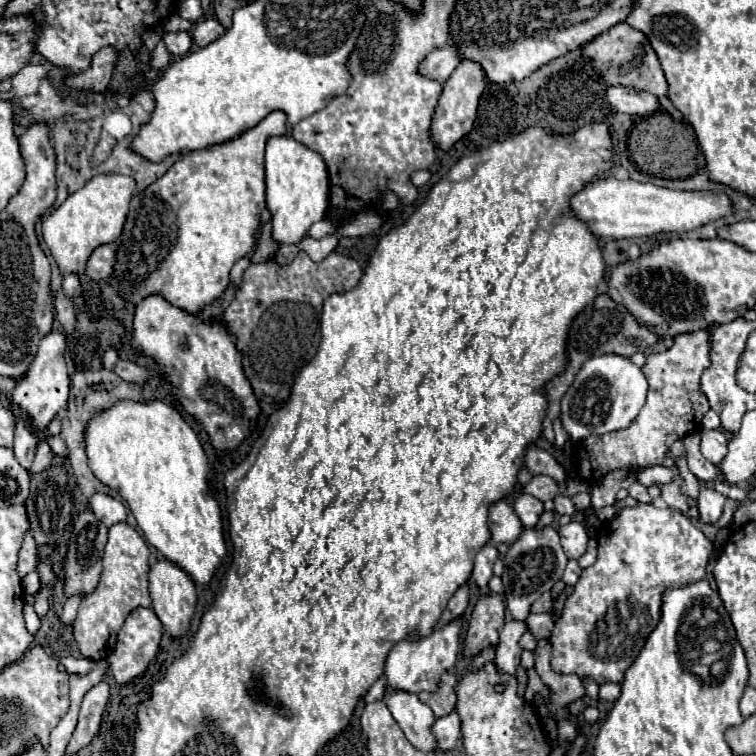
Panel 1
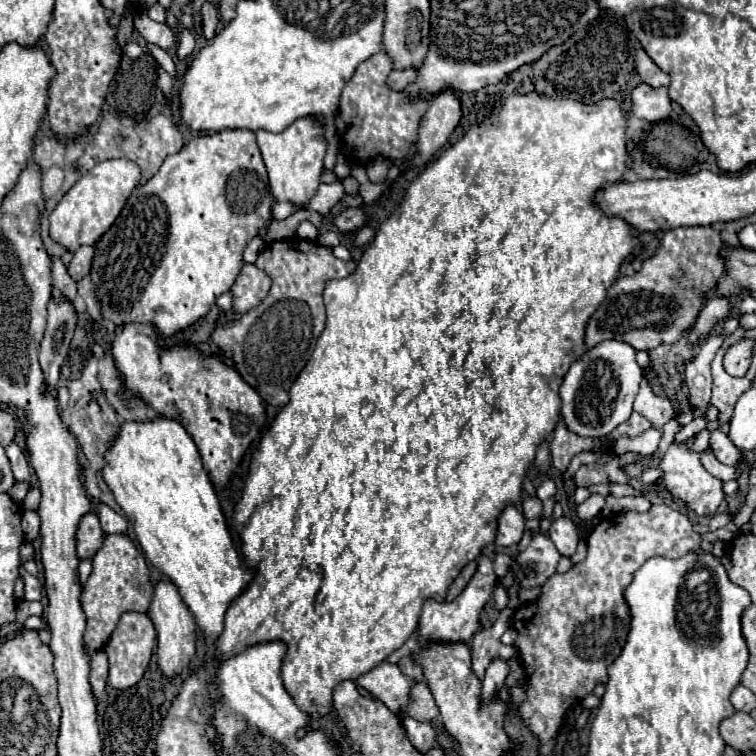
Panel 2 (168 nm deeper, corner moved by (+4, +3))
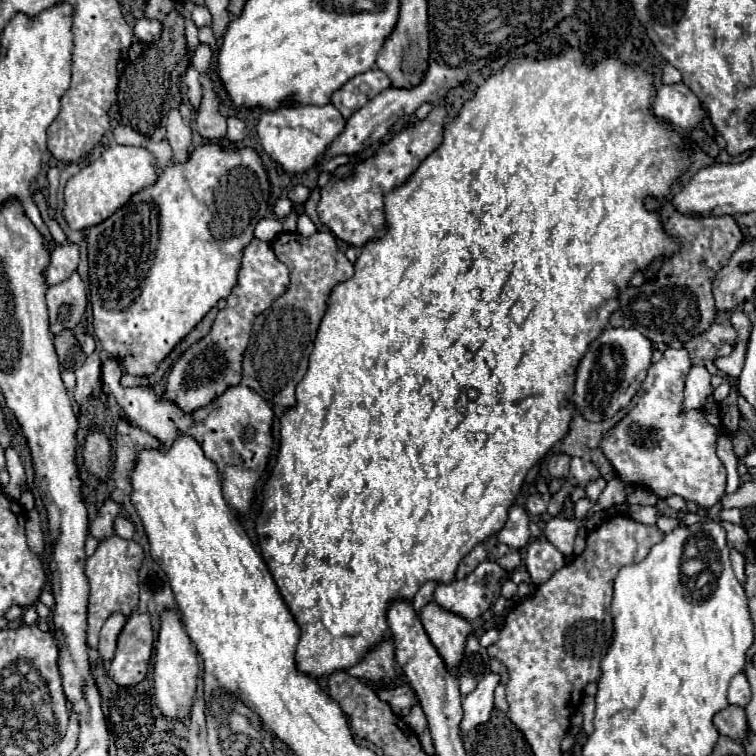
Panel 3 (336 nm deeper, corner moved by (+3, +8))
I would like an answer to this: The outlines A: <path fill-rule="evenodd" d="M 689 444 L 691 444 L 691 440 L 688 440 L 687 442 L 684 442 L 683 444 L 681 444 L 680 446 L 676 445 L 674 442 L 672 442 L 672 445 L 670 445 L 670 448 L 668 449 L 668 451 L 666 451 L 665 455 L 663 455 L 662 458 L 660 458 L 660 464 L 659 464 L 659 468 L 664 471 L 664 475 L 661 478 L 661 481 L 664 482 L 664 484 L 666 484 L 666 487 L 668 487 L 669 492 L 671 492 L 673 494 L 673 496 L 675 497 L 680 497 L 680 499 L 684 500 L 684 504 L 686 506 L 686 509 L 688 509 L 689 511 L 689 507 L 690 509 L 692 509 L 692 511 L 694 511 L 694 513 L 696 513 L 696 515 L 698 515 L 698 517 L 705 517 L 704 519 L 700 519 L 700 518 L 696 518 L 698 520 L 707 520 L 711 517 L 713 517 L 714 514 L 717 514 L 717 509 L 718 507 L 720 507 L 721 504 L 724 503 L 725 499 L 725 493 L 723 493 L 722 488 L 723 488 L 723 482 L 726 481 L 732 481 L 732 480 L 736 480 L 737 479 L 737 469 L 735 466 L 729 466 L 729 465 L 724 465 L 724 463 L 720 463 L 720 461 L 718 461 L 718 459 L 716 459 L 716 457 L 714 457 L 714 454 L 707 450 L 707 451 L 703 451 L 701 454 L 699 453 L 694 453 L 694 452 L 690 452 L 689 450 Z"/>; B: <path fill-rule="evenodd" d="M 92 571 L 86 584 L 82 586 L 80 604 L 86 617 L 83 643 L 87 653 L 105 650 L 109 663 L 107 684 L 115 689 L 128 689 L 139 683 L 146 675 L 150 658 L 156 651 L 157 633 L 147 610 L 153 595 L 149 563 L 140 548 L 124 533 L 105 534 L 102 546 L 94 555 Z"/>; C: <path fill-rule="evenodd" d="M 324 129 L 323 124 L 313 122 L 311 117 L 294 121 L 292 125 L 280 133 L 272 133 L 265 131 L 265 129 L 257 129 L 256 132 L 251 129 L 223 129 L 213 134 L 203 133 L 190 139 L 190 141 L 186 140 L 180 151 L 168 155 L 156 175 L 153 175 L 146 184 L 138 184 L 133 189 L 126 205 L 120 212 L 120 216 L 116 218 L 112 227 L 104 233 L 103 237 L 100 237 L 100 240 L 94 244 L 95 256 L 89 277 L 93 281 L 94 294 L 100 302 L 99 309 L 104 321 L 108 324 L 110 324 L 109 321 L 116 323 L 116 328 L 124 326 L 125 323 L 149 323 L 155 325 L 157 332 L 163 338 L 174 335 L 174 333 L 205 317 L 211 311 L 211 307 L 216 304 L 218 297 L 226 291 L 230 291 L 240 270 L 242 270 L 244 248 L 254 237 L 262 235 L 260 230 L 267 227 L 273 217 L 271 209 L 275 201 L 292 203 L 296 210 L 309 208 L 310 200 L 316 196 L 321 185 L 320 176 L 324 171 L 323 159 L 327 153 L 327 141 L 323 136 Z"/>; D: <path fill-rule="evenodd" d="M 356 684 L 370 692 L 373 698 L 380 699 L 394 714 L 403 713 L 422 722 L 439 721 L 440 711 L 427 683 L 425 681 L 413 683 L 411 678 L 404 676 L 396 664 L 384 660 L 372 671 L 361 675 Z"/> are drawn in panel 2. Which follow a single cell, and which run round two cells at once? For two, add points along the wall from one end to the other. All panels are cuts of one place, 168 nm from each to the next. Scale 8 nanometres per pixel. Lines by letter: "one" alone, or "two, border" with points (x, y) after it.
A: two, border (700, 454), (699, 460), (701, 464), (722, 482)
B: two, border (146, 613), (138, 610), (126, 611), (113, 628), (112, 634), (105, 644), (105, 649)
C: two, border (255, 132), (255, 141), (266, 169), (269, 190), (275, 200)
D: two, border (414, 683), (409, 690), (409, 702), (405, 709), (406, 714)

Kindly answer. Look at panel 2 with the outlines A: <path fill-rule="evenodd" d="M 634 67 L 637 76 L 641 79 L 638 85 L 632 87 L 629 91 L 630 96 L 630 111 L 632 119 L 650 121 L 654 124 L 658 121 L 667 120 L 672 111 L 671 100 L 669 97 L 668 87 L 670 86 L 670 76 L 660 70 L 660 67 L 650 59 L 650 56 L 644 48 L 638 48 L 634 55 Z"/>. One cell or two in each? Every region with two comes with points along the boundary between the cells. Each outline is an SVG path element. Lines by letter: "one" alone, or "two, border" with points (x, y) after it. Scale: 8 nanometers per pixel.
A: two, border (641, 82), (643, 81), (652, 87), (665, 86), (667, 88)

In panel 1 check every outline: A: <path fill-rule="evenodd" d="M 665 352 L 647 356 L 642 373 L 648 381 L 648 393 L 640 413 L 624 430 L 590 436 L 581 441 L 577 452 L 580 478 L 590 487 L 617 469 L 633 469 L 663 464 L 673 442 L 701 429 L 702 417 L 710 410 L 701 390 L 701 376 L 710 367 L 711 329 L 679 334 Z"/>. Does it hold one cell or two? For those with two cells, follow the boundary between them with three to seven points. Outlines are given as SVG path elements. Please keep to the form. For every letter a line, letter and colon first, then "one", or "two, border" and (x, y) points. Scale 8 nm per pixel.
A: one

